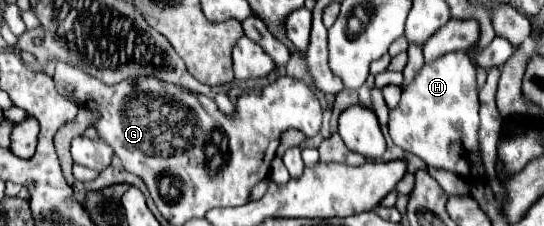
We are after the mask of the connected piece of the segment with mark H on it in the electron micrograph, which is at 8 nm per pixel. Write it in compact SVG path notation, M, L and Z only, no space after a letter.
M450 52L422 66L414 82L402 90L398 108L390 110L390 138L396 146L420 156L428 166L450 170L462 178L484 178L478 148L476 68L466 52Z

